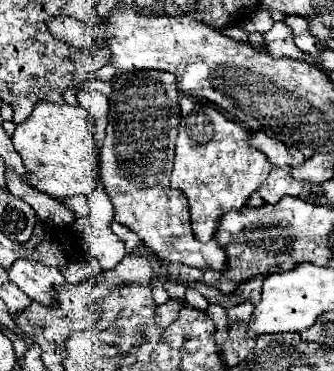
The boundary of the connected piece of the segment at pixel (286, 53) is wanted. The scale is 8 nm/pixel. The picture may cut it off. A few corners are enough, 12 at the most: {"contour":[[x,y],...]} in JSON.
{"contour":[[276,22],[264,34],[264,46],[272,58],[306,60],[296,48],[292,30]]}

